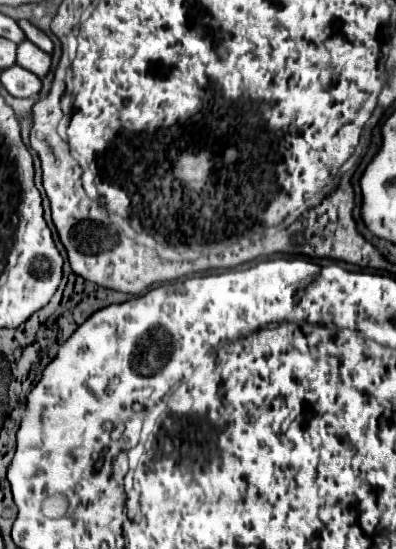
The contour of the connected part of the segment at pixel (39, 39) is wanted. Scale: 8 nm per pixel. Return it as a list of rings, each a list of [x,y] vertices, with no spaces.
[[[18,22],[20,26],[22,26],[22,30],[24,30],[24,34],[26,34],[26,38],[30,40],[30,42],[34,42],[38,48],[42,48],[44,52],[48,52],[48,54],[52,54],[52,50],[54,50],[54,44],[52,44],[52,40],[42,32],[42,30],[38,30],[36,26],[32,26],[30,22]]]

